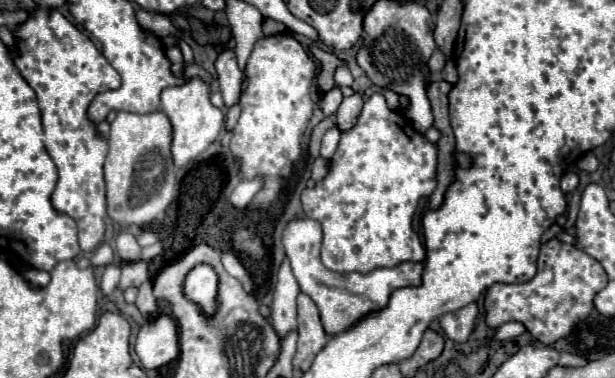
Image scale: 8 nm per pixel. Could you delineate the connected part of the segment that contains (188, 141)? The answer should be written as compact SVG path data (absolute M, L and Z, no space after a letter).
M192 77L184 85L164 89L160 105L172 123L172 157L178 167L198 157L212 141L218 139L218 133L224 127L224 113L210 103L210 87L200 77Z

